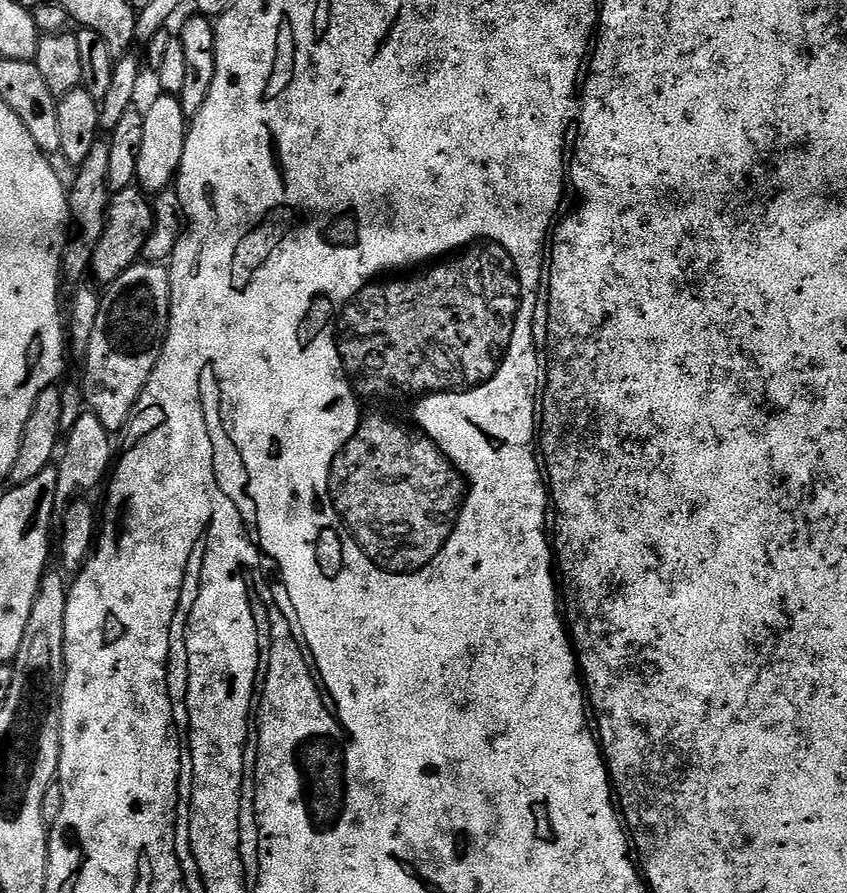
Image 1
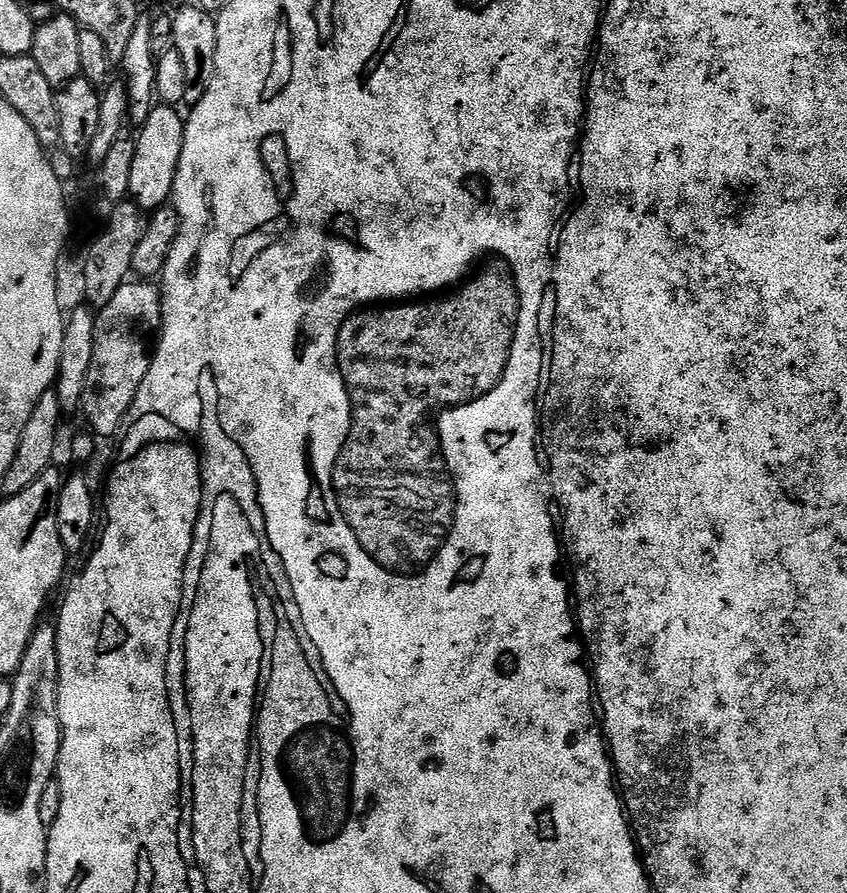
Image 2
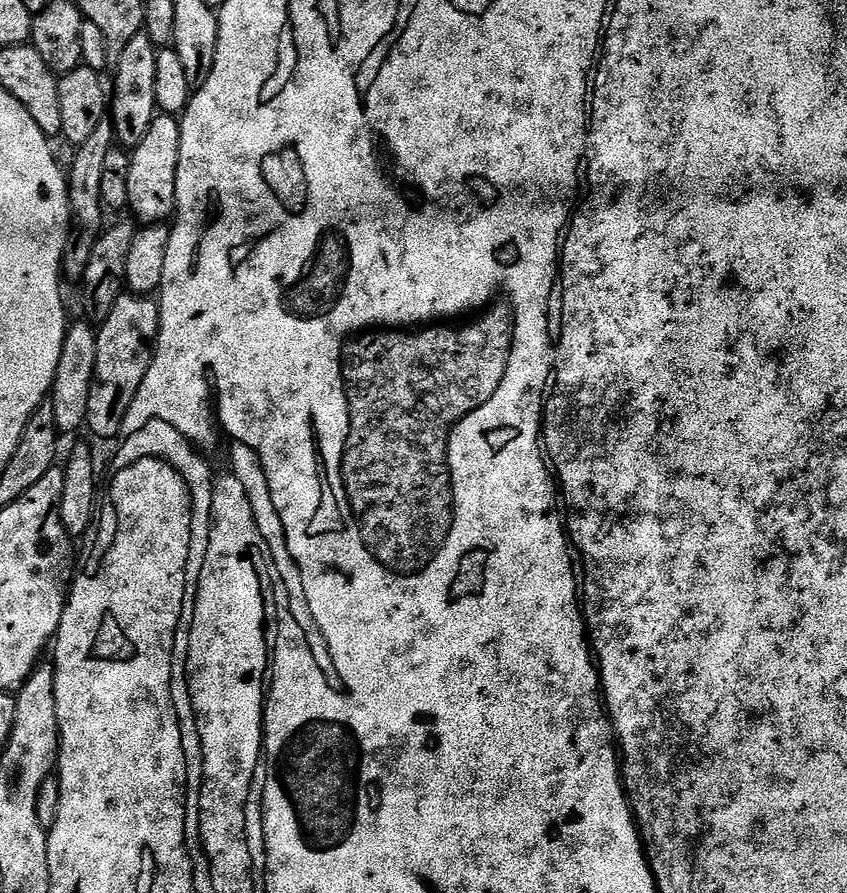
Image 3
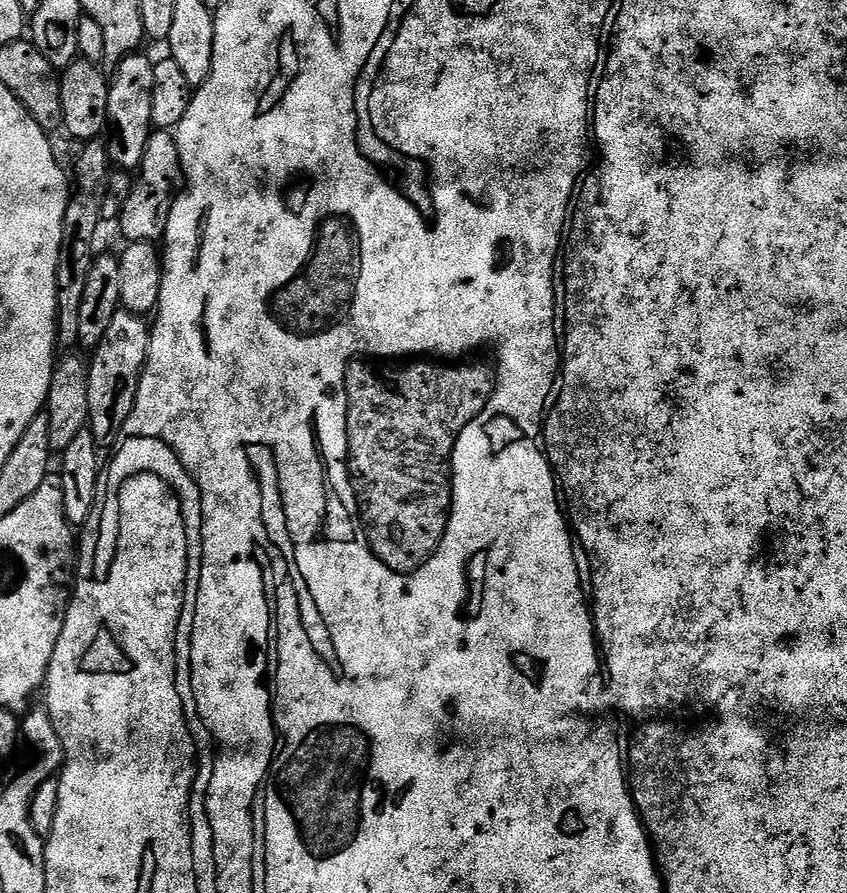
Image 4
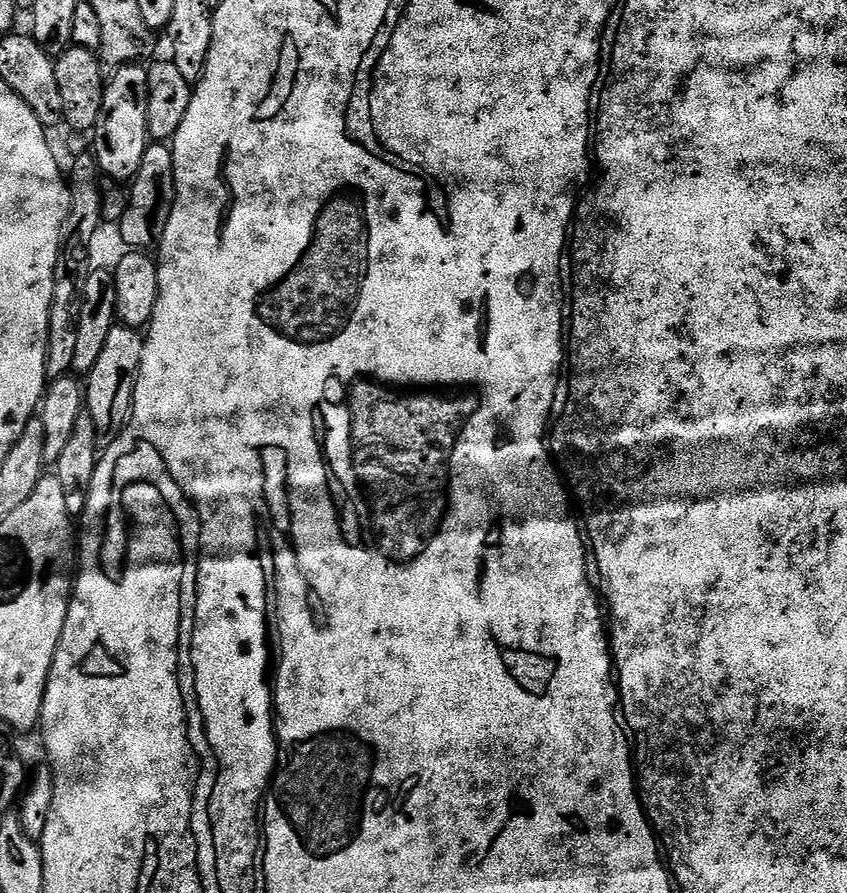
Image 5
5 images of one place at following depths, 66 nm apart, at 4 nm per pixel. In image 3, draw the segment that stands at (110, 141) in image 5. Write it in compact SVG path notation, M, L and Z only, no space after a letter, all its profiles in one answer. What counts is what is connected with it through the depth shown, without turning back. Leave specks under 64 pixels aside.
M141 30L137 36L130 38L130 42L126 42L124 47L119 49L117 56L120 57L117 60L115 57L116 89L113 87L110 92L110 119L112 121L112 135L115 143L121 149L131 150L138 146L138 142L142 142L142 137L146 135L146 130L150 130L150 122L157 111L156 99L154 98L154 77L158 75L157 51L158 48L152 44L146 32Z

